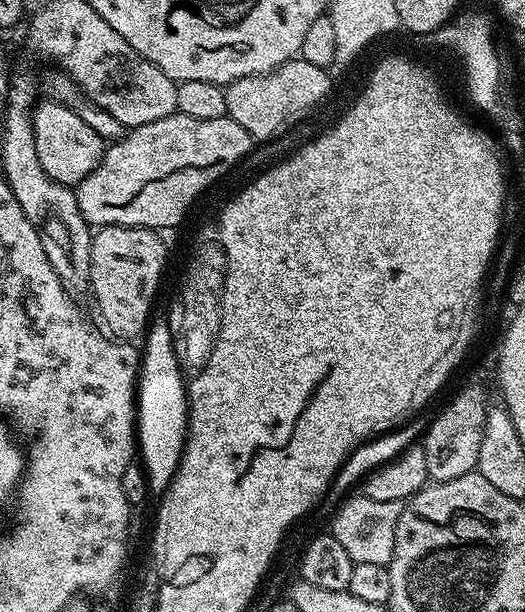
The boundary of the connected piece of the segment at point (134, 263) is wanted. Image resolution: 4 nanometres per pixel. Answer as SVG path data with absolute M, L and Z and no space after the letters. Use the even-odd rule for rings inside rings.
M106 227L93 233L90 242L90 292L111 337L122 342L141 337L147 329L153 308L146 300L156 300L165 271L158 264L168 264L166 246L157 231L148 228ZM134 292L134 304L126 304Z

